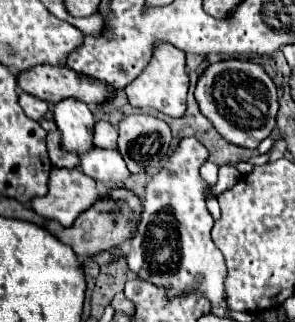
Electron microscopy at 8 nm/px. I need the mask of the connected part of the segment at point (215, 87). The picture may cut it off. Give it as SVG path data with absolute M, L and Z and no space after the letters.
M227 59L209 65L199 77L195 99L199 101L201 113L213 123L217 133L233 145L255 149L275 129L275 117L279 109L277 89L263 67L251 61Z

